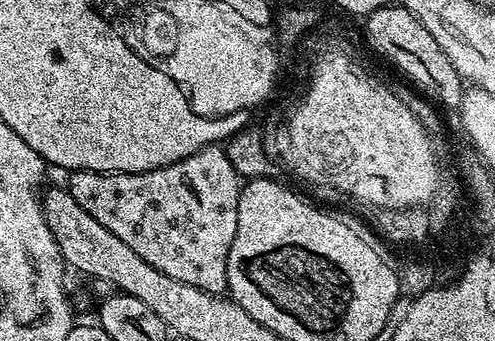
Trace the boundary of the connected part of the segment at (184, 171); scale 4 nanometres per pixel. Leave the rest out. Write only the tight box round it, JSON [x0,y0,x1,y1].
[69,145,241,295]

